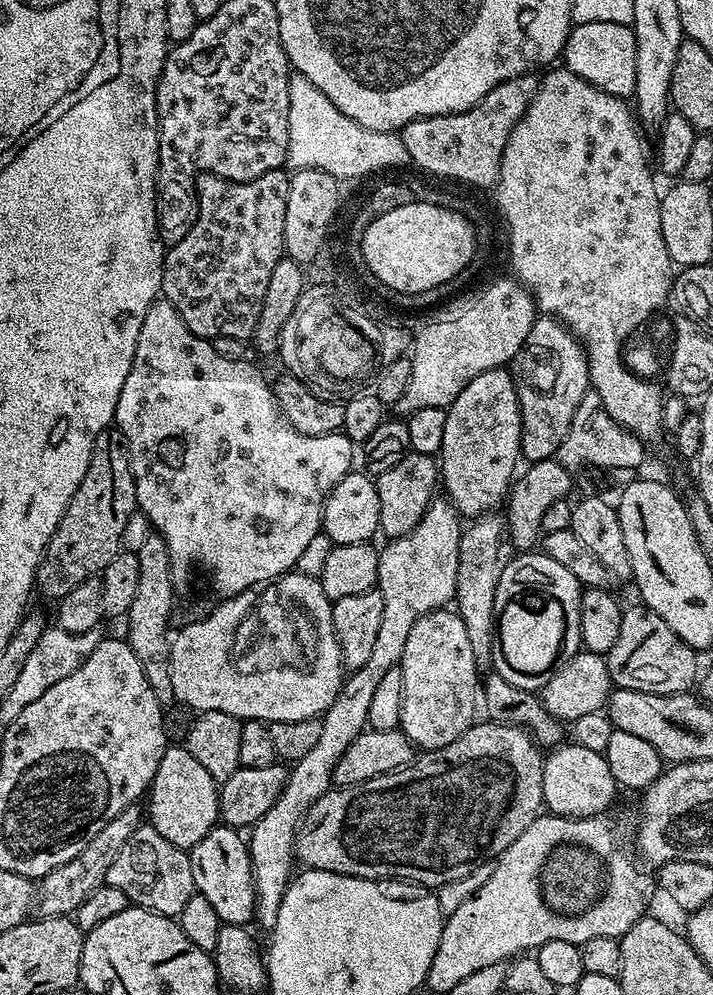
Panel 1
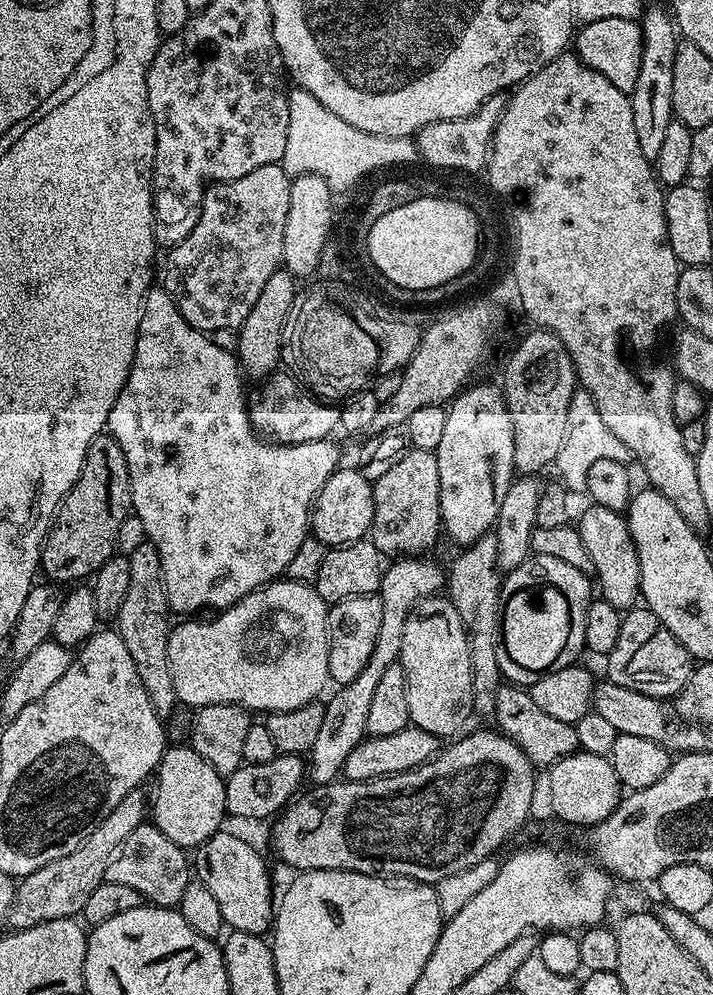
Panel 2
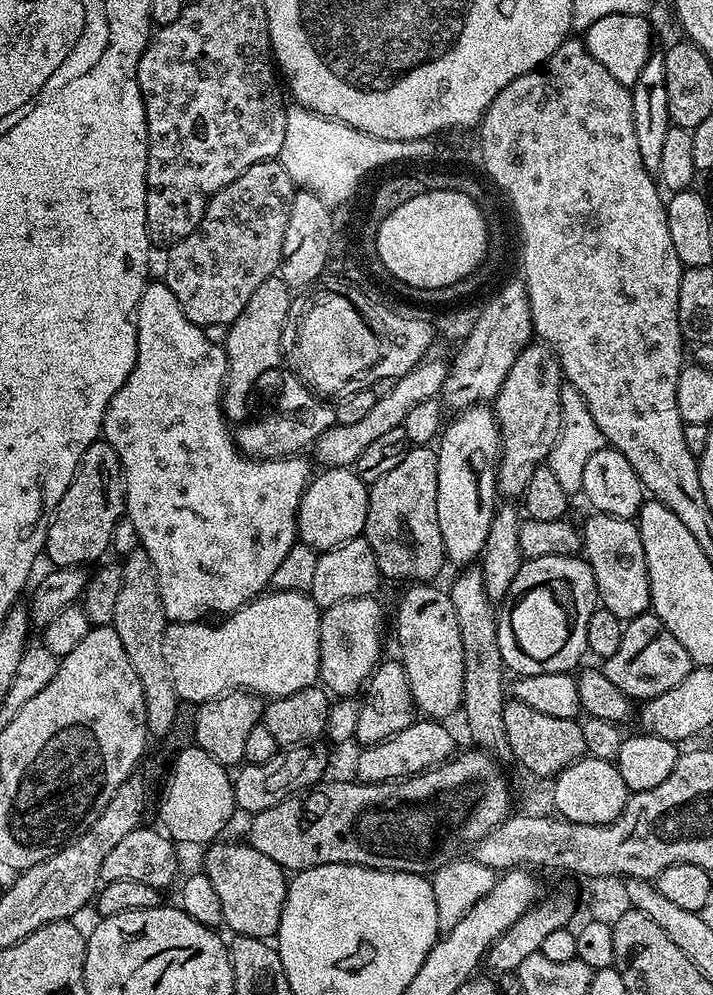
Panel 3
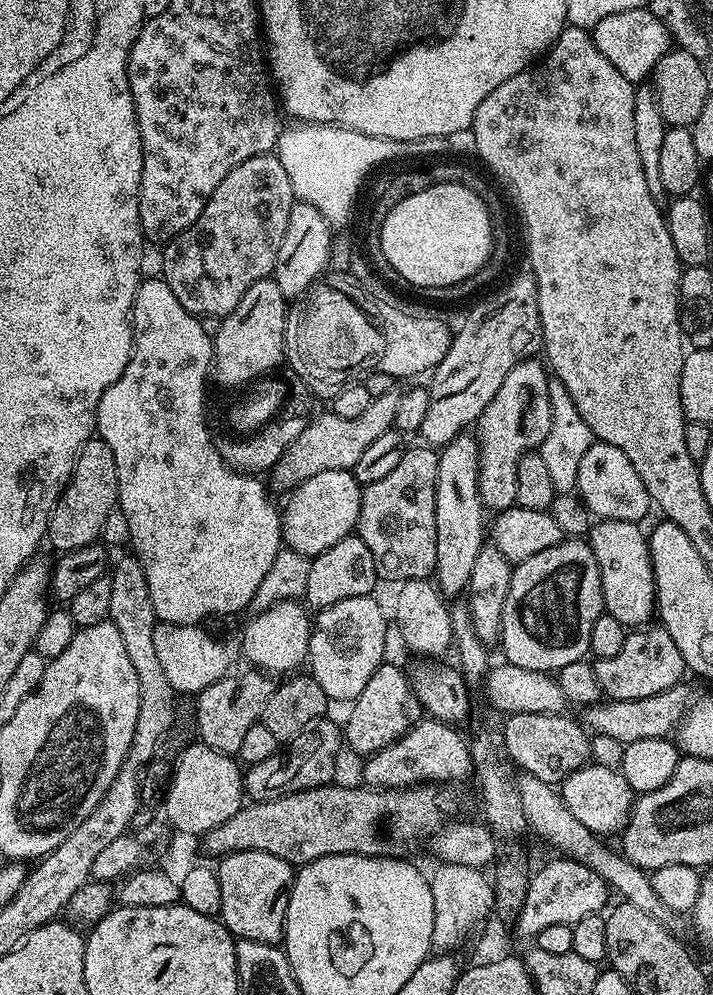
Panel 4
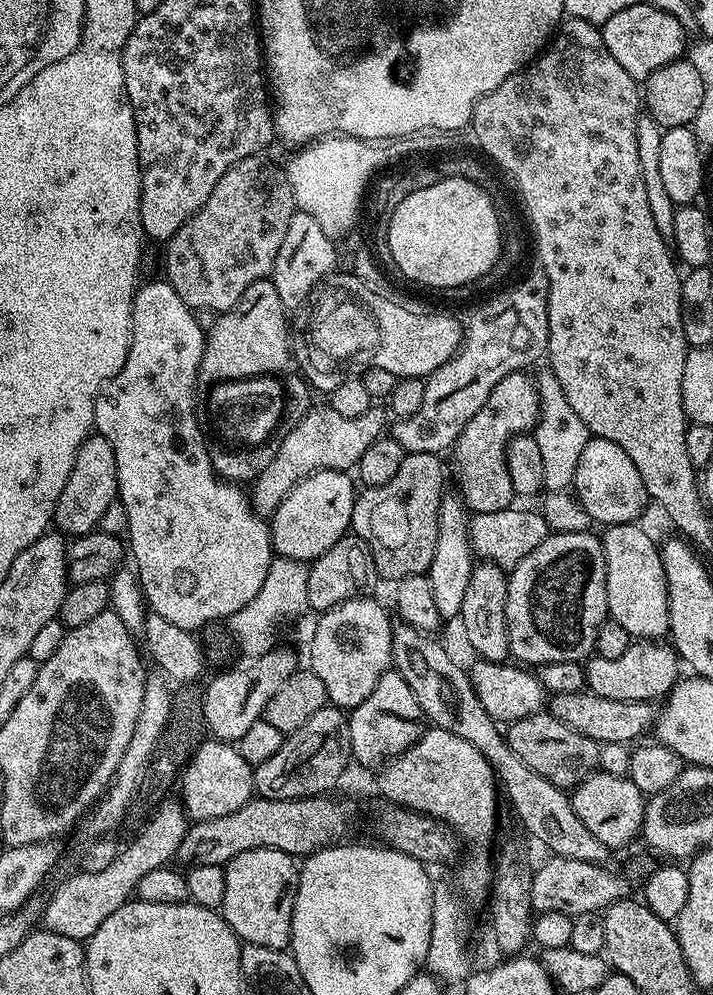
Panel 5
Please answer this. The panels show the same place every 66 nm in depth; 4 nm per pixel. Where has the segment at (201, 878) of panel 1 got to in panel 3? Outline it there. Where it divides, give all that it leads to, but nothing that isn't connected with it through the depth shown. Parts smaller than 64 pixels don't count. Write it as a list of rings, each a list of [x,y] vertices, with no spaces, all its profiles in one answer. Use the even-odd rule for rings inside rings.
[[[213,842],[207,845],[202,871],[210,878],[218,899],[222,901],[224,924],[229,933],[237,936],[249,936],[259,940],[275,937],[280,925],[280,915],[284,899],[288,893],[288,880],[285,869],[274,862],[274,858],[266,858],[266,854],[258,854],[247,842],[240,844],[220,844]]]

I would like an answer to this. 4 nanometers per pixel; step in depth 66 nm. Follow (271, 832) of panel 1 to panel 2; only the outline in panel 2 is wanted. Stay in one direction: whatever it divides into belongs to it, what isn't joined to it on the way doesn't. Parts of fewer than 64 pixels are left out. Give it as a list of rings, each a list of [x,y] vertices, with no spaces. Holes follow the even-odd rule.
[[[405,556],[403,558],[396,558],[391,561],[385,567],[384,577],[382,578],[382,582],[380,583],[380,591],[378,593],[380,601],[382,602],[382,623],[378,626],[378,639],[374,641],[374,650],[370,654],[370,662],[366,662],[366,666],[362,666],[362,674],[358,674],[358,678],[354,678],[354,682],[346,682],[345,684],[339,685],[335,689],[336,693],[333,694],[329,700],[326,700],[324,704],[324,713],[322,714],[322,727],[318,729],[318,739],[314,742],[314,746],[312,747],[311,752],[307,753],[306,756],[306,776],[309,781],[313,785],[317,784],[331,784],[333,781],[337,779],[344,771],[344,763],[346,762],[346,758],[350,758],[350,750],[354,750],[354,746],[358,746],[366,739],[366,733],[368,727],[366,726],[366,718],[370,718],[370,701],[374,699],[374,690],[378,686],[378,681],[382,678],[382,673],[386,671],[389,666],[394,666],[398,663],[400,659],[400,651],[402,650],[402,630],[406,626],[406,618],[410,614],[410,610],[416,603],[420,600],[424,600],[428,596],[437,595],[445,587],[446,584],[446,572],[443,567],[439,568],[438,565],[435,564],[434,561],[428,560],[432,558],[425,558],[424,556]]]

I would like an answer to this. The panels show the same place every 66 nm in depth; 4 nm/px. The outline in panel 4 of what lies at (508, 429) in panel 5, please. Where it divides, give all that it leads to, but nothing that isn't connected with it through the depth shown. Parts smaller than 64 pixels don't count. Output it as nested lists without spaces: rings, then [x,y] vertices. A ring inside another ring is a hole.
[[[539,359],[519,360],[474,425],[480,446],[480,498],[493,513],[516,504],[518,462],[550,434],[550,372]]]

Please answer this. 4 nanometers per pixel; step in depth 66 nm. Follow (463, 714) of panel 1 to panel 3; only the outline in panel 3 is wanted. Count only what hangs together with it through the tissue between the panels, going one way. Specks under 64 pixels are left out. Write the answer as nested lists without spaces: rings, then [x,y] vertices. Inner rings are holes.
[[[416,582],[405,590],[396,608],[396,644],[400,647],[398,659],[404,665],[412,697],[417,709],[425,717],[443,721],[444,716],[452,716],[461,711],[464,695],[462,694],[462,634],[458,634],[458,614],[454,614],[454,602],[450,602],[447,591],[432,582]]]

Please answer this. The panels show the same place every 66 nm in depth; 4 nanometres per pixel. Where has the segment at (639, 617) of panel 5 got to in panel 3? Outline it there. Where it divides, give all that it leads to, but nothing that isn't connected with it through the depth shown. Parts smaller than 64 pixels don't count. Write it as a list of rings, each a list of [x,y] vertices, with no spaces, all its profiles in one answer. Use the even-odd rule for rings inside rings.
[[[593,511],[590,516],[582,524],[583,559],[588,561],[596,579],[599,603],[620,621],[627,622],[649,611],[652,606],[650,578],[639,527],[631,519],[608,516],[602,512]]]

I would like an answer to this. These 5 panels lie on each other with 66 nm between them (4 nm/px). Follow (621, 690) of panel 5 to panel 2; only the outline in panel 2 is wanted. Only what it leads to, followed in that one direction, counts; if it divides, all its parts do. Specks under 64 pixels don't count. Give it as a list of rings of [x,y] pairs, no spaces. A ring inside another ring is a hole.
[[[647,606],[623,613],[618,630],[618,642],[614,642],[614,650],[608,653],[606,663],[608,663],[607,679],[613,680],[618,686],[626,686],[630,690],[638,690],[642,694],[657,698],[676,697],[682,686],[686,686],[694,667],[692,655],[686,650],[686,646],[682,646],[682,642],[678,642],[678,638],[674,638],[674,634],[666,630],[658,614],[654,614]]]

